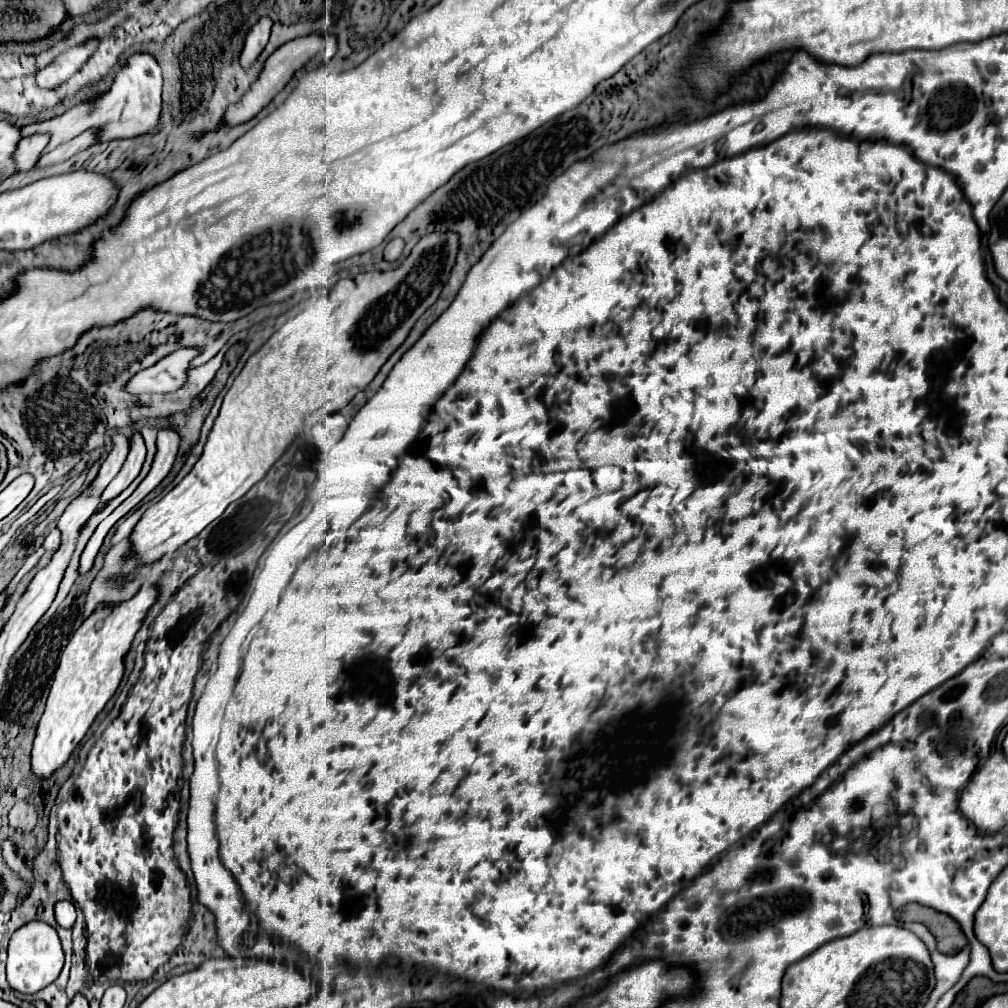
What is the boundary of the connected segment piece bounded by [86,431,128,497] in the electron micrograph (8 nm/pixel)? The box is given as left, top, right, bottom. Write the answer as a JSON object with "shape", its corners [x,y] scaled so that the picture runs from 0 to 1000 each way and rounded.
{"shape":[[[113,428],[111,430],[111,439],[113,439],[113,445],[105,453],[105,457],[101,459],[101,465],[99,465],[99,469],[97,469],[91,485],[85,487],[87,493],[99,493],[105,487],[107,479],[117,471],[117,467],[121,465],[121,461],[125,457],[125,451],[127,451],[127,436]]]}

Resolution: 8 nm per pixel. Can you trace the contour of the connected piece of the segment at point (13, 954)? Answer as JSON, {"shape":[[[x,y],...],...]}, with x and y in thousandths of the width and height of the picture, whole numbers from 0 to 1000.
{"shape":[[[26,916],[22,918],[10,932],[8,938],[8,955],[6,955],[6,967],[8,975],[14,983],[20,983],[24,987],[34,987],[40,981],[48,979],[56,969],[60,967],[63,957],[63,943],[60,939],[60,932],[56,928],[56,922],[46,916]]]}

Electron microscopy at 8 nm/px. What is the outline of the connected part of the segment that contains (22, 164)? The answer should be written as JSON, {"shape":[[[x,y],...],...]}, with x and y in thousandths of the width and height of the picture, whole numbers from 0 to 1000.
{"shape":[[[32,134],[32,136],[24,136],[18,142],[18,150],[16,150],[18,170],[28,170],[36,166],[42,148],[48,144],[48,138],[50,138],[48,134]]]}

